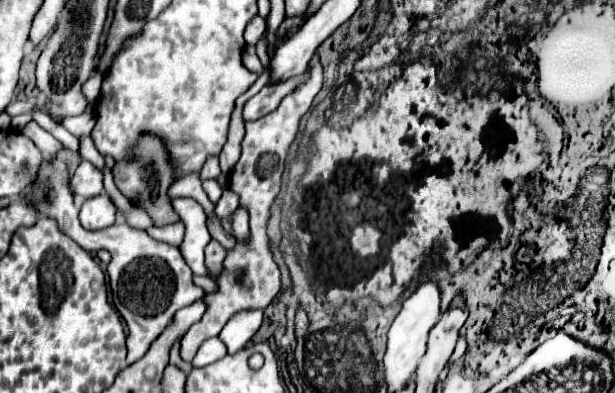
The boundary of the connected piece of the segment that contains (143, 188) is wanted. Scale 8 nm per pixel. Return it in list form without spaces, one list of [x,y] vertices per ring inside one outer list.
[[[146,136],[140,138],[138,150],[136,150],[136,160],[126,164],[126,162],[118,162],[114,166],[114,182],[118,186],[118,190],[126,196],[126,198],[140,198],[140,206],[152,216],[156,226],[164,226],[164,224],[172,224],[178,222],[178,214],[172,210],[170,198],[166,196],[168,186],[172,184],[172,170],[168,166],[168,154],[164,152],[162,142],[156,136]]]

